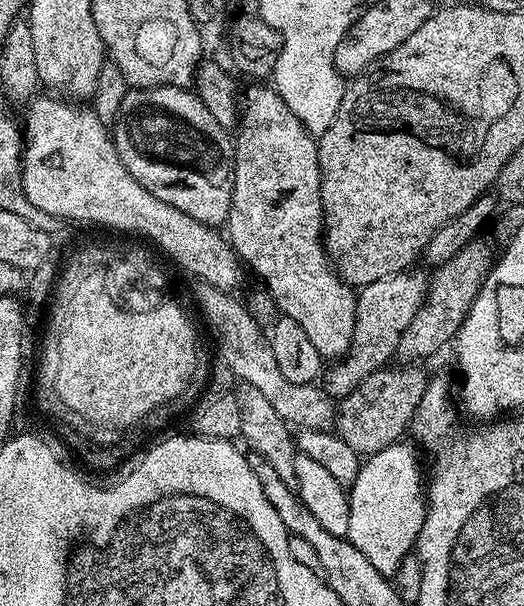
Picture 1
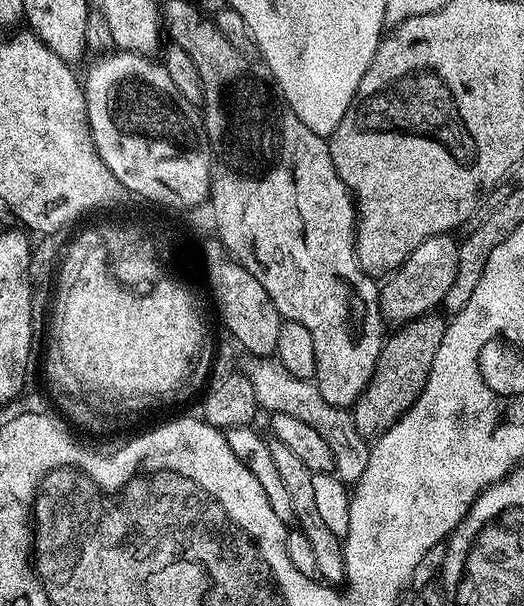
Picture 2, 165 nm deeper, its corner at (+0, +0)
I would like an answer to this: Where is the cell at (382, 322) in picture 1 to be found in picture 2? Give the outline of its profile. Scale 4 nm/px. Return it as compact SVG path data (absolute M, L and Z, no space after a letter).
M452 234L426 238L426 242L422 242L422 246L418 246L418 250L414 250L414 254L410 254L410 258L406 258L400 268L383 281L380 310L391 323L393 320L393 325L403 326L409 320L435 313L439 309L436 307L444 304L446 294L450 294L450 286L454 286L454 278L458 278L460 243Z

